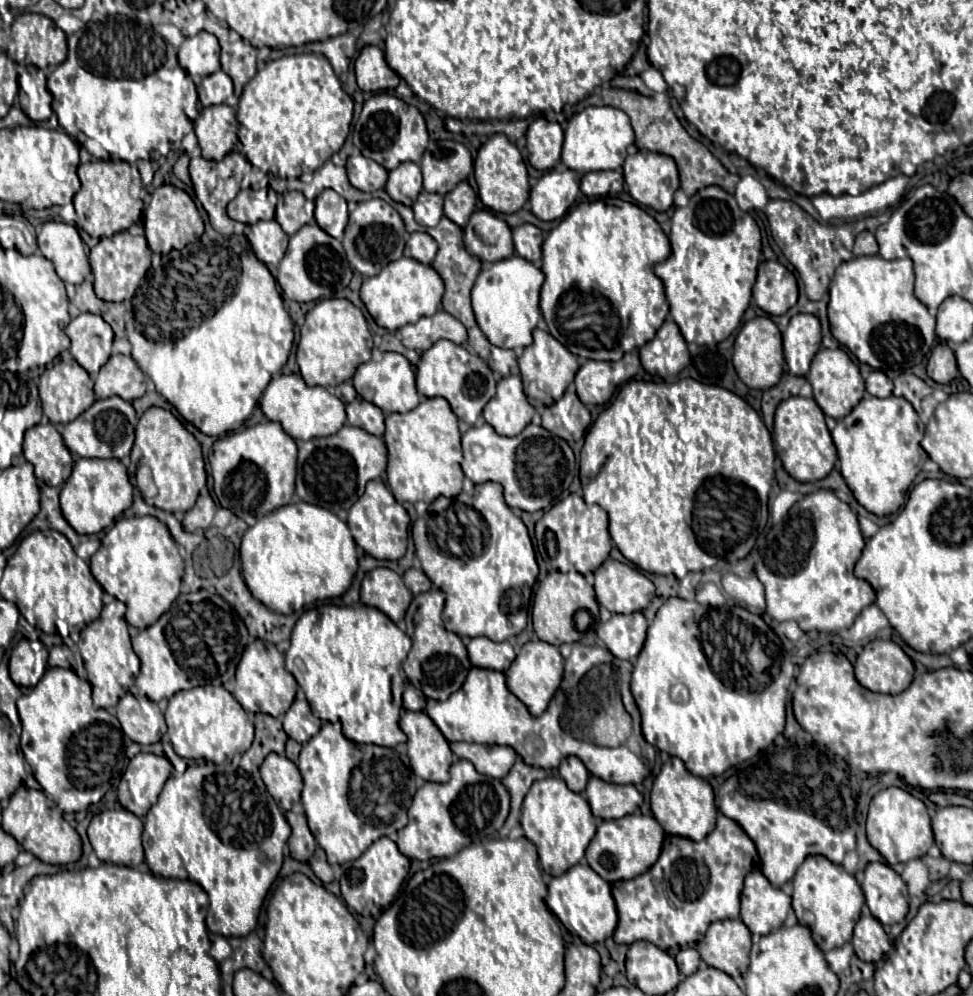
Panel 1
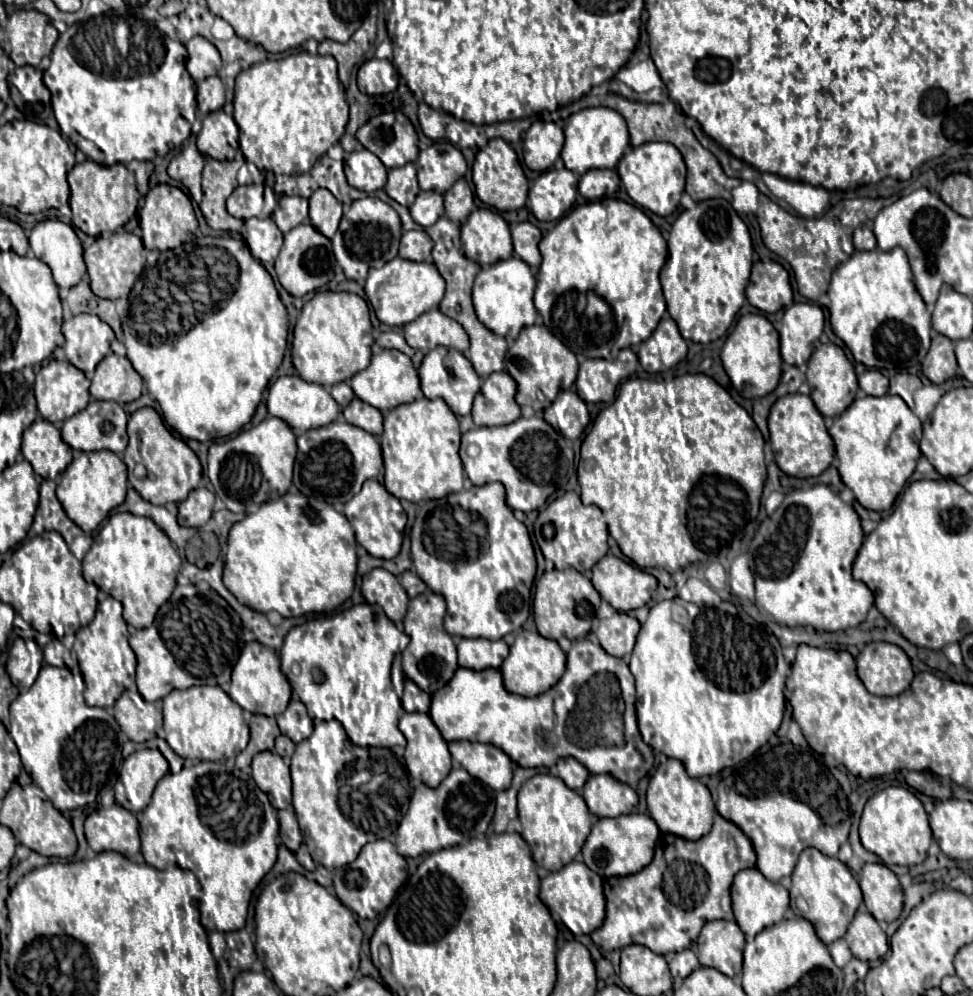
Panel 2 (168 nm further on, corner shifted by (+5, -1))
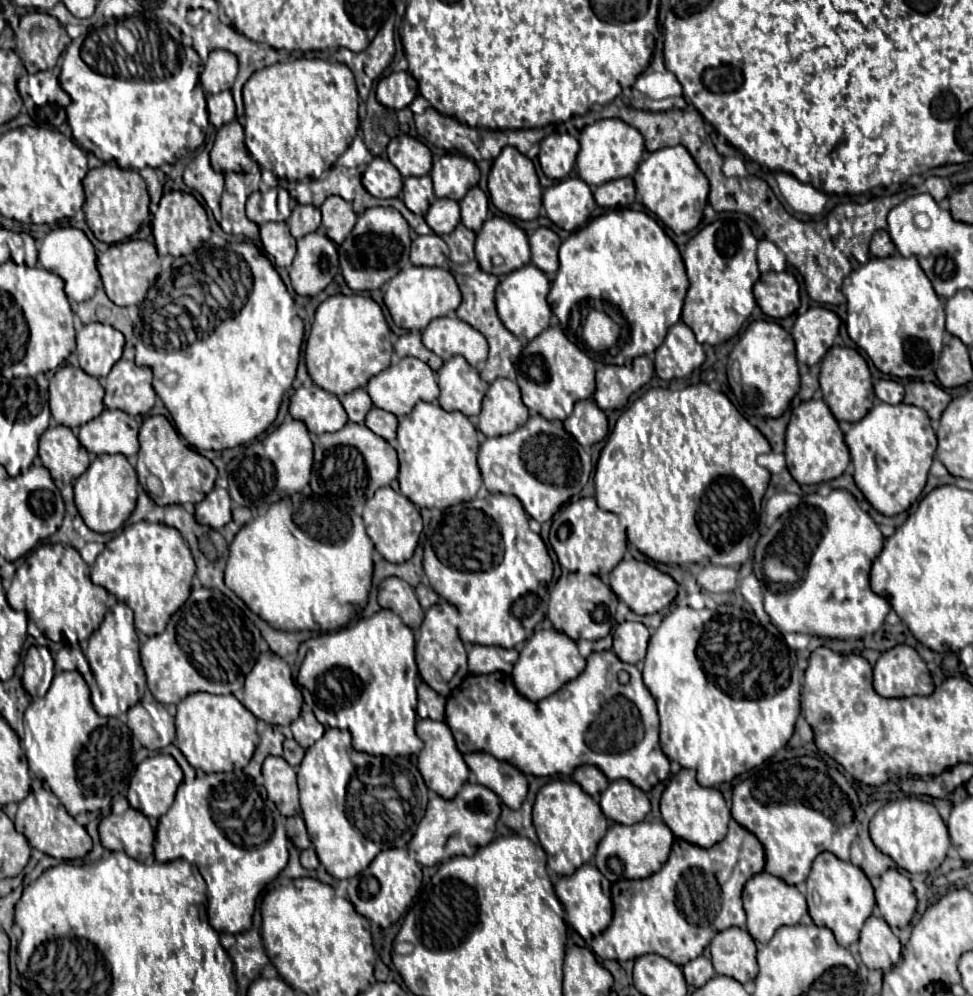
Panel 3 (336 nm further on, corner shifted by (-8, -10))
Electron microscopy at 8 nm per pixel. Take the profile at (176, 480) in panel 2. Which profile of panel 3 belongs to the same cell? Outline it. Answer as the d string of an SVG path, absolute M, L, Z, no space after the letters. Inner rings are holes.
M149 416L145 418L139 430L140 449L137 454L137 472L153 474L161 480L161 496L151 496L156 504L197 504L203 500L214 487L217 469L202 456L177 432L165 416ZM143 458L143 460L141 460ZM147 464L147 466L145 466Z

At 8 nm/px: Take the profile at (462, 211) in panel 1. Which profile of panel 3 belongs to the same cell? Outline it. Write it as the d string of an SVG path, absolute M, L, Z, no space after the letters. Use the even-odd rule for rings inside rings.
M475 186L469 190L469 194L459 202L459 208L461 208L461 222L473 230L473 232L479 232L485 218L487 218L487 208L489 208L489 200L487 200L487 194Z

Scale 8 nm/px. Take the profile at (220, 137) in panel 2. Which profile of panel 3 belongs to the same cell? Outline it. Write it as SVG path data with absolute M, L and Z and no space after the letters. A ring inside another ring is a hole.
M233 120L225 124L215 138L211 150L211 166L217 172L249 172L253 166L253 158L245 146L243 126Z

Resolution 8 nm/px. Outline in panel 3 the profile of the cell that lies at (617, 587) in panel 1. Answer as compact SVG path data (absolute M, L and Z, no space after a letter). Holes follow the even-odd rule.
M623 558L609 574L609 586L617 594L619 600L623 600L635 614L655 614L667 608L673 598L677 596L677 584L671 576L659 572L655 566L647 562L637 562L633 558Z

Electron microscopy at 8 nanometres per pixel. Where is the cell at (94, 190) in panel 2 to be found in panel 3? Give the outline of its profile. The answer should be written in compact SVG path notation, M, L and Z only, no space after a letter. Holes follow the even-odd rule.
M103 162L99 168L87 172L83 180L85 188L85 218L89 230L95 234L97 240L105 244L117 244L131 238L141 225L150 217L150 198L145 180L139 174L140 170L119 168L117 162Z

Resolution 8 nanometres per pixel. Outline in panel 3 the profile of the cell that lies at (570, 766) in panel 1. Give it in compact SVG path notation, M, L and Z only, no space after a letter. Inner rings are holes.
M579 766L575 772L573 772L573 780L595 800L599 800L599 794L607 788L609 780L605 778L605 774L597 768L597 766Z

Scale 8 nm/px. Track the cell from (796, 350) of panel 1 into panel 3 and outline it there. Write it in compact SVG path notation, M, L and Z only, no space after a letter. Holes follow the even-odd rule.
M815 306L809 308L795 320L793 340L797 344L797 360L815 366L821 362L825 352L833 346L833 340L839 332L839 316L827 308Z

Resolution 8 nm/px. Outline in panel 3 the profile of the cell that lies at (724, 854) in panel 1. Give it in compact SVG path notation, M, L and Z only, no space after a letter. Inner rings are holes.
M735 820L729 822L727 836L709 850L693 846L685 840L675 840L669 860L657 874L651 874L649 878L643 880L621 880L611 888L615 914L609 928L603 934L595 936L592 951L599 958L609 958L619 962L635 960L643 954L659 954L671 960L673 964L683 966L685 962L703 954L703 948L711 942L717 930L731 926L745 928L745 910L741 902L741 892L745 882L751 876L763 872L763 868L765 868L765 852L761 842L757 840L755 834L749 834L749 830L739 826Z

